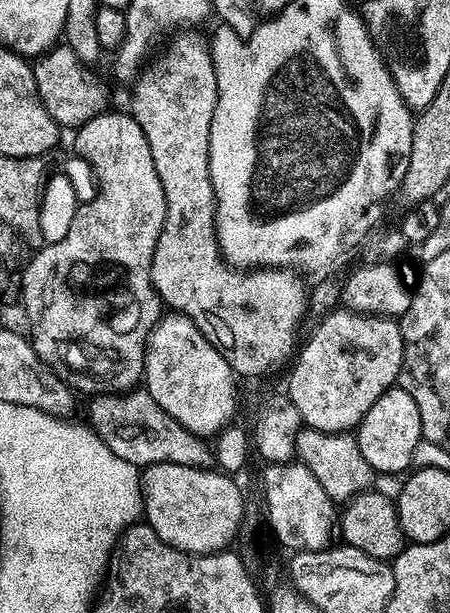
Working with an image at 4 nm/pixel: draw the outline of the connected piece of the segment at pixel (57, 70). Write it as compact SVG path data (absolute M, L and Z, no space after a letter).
M56 45L49 51L43 52L33 63L35 80L37 81L37 93L53 121L60 128L78 129L85 121L103 114L108 106L107 95L103 87L90 75L88 68L65 45Z

